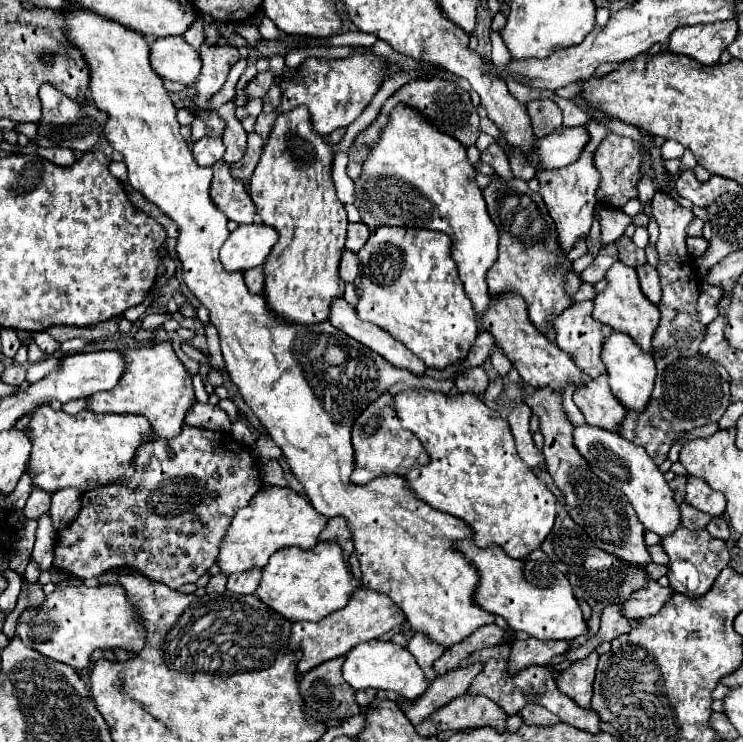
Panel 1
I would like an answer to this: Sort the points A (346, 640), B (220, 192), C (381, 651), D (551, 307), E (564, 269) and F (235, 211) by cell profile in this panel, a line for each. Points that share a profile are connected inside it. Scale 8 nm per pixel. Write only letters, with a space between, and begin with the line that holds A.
A
B F
C
D E

